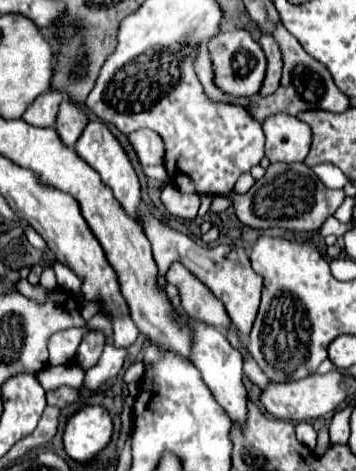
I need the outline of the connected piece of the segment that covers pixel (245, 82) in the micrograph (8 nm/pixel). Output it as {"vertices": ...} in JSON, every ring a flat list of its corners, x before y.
{"vertices":[[246,29,220,33,208,43,208,49,214,63,216,85,220,89,224,89,230,95,240,95,240,97,256,95,260,91,260,85,266,73,266,57,264,57,264,51,260,49,260,43,254,41]]}

